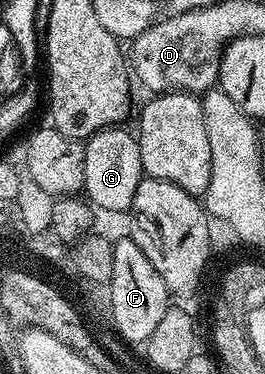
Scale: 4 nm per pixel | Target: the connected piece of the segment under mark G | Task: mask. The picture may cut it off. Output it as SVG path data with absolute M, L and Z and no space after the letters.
M111 126L93 132L84 144L84 196L95 209L106 212L130 212L136 198L136 186L144 179L138 137L126 126Z

